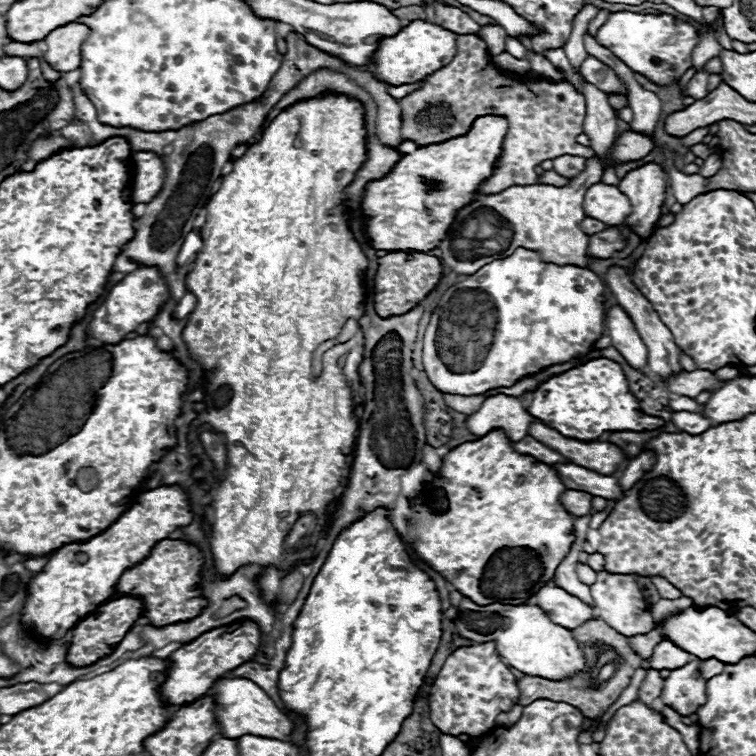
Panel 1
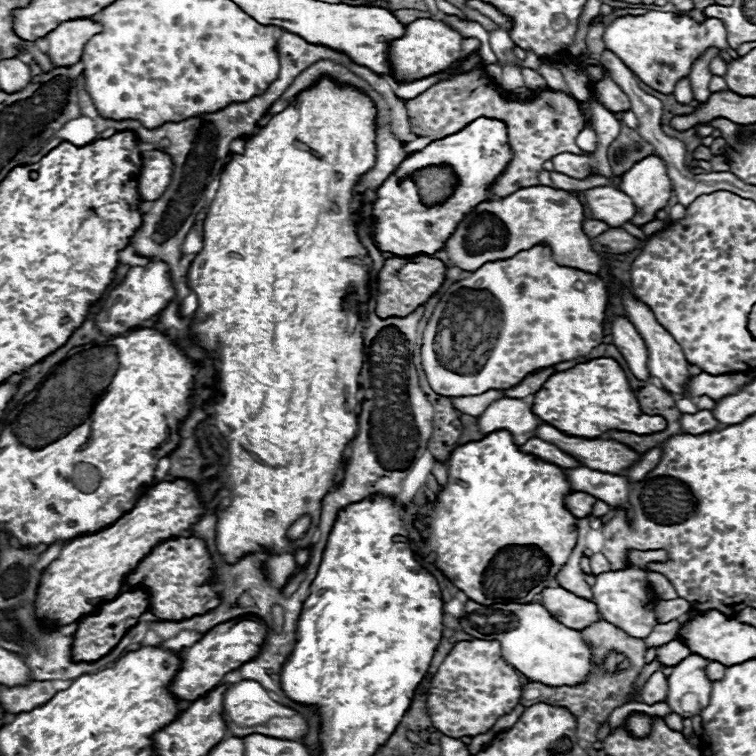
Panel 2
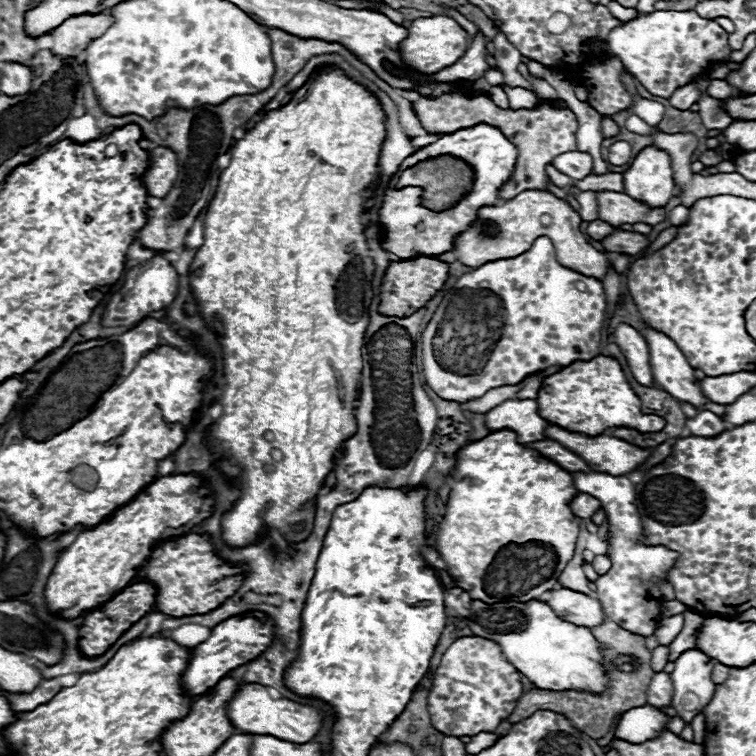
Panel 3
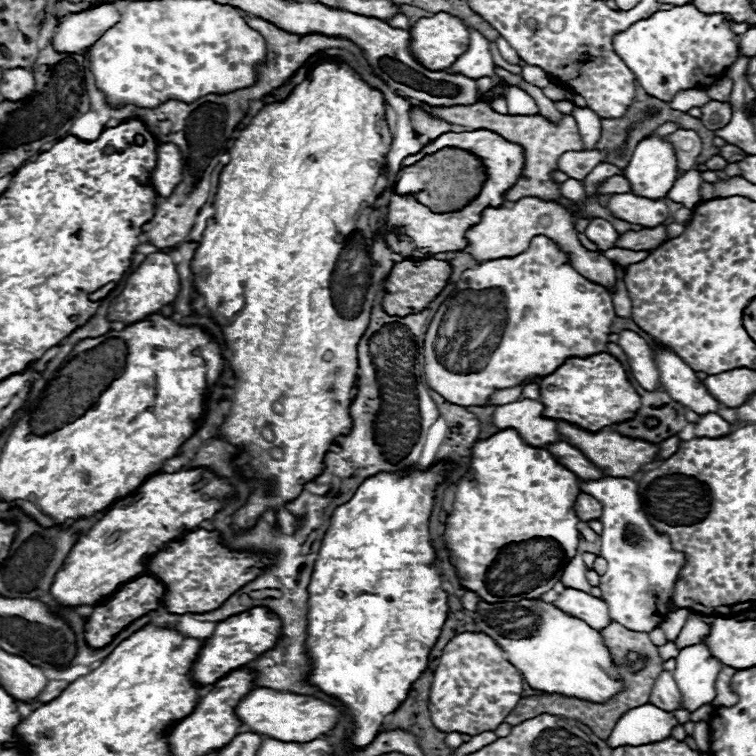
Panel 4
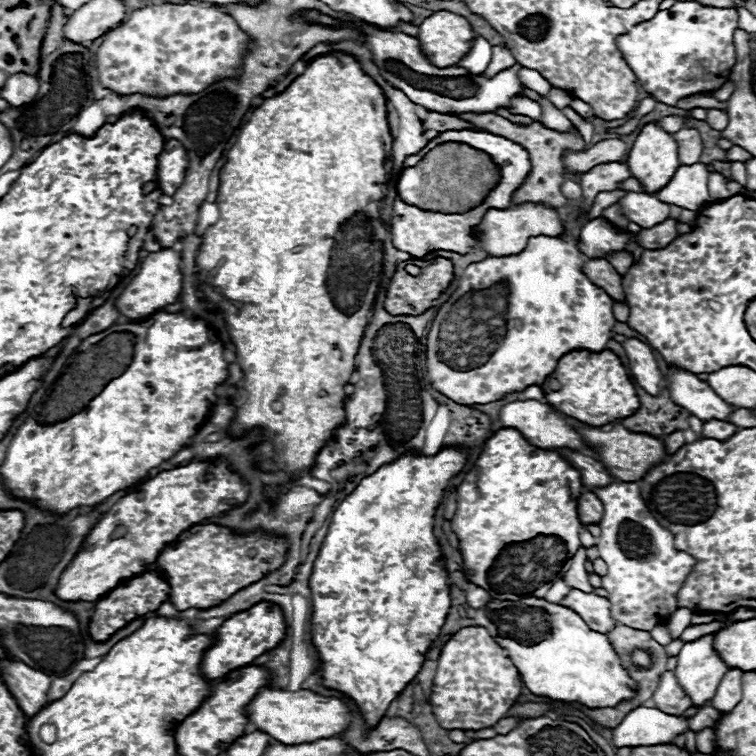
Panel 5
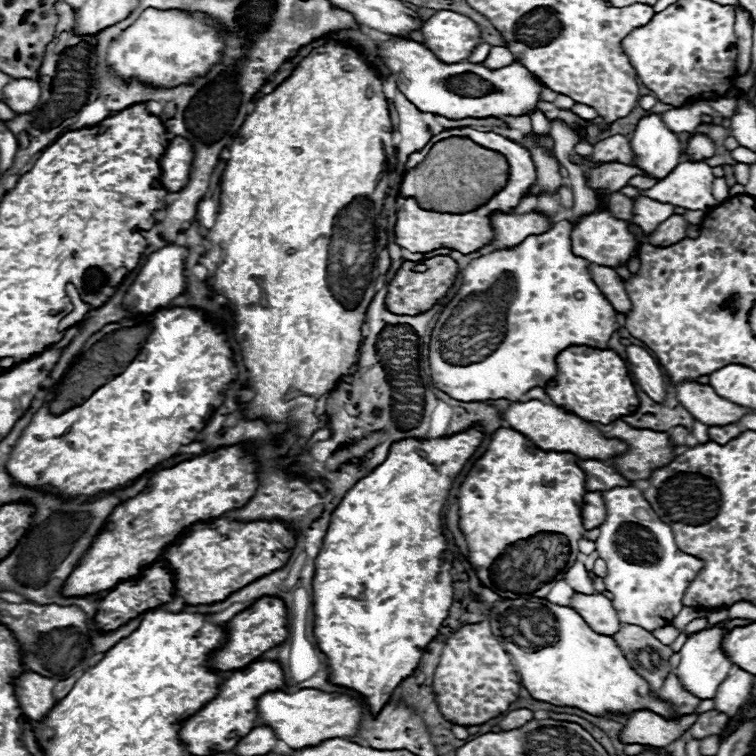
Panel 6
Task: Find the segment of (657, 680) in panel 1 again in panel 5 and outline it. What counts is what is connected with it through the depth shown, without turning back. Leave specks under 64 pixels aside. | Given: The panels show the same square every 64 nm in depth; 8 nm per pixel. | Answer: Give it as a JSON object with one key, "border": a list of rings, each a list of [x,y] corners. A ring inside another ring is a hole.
{"border":[[[670,670],[660,676],[658,688],[652,694],[652,702],[662,712],[674,714],[674,716],[680,716],[684,710],[688,710],[692,706],[690,698],[682,692],[682,688],[678,686],[678,680],[676,680],[674,672],[670,672]]]}

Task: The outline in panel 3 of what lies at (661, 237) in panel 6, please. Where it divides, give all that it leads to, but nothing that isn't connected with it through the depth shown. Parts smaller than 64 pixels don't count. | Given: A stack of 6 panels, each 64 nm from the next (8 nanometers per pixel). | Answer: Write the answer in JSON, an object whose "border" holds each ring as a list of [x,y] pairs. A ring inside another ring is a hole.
{"border":[[[614,230],[606,242],[602,242],[608,252],[624,252],[624,254],[638,254],[648,246],[648,238],[644,234],[636,232],[624,232],[624,230]]]}

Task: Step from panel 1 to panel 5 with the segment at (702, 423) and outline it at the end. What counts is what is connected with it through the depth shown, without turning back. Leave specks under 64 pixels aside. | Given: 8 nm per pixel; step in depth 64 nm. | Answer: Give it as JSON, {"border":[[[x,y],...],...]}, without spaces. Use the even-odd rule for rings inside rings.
{"border":[[[708,420],[708,422],[702,424],[702,436],[714,438],[714,440],[726,440],[738,430],[740,430],[738,426],[734,426],[730,422],[724,422],[724,420]]]}

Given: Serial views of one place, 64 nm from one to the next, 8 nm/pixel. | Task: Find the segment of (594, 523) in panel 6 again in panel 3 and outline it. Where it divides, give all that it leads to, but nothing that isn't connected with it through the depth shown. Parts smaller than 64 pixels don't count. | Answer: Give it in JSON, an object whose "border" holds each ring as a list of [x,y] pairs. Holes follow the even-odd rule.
{"border":[[[576,494],[572,500],[570,500],[570,510],[574,512],[574,516],[578,518],[590,518],[596,510],[600,508],[600,502],[588,494]]]}

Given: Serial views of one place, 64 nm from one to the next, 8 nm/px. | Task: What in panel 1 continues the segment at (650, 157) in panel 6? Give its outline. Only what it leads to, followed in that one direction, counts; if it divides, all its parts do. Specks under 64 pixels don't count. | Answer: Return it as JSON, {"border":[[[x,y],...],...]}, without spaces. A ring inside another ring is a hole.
{"border":[[[646,164],[628,172],[620,184],[620,192],[628,196],[632,214],[624,224],[632,228],[642,240],[648,240],[656,232],[656,222],[662,216],[662,204],[666,200],[666,174],[658,164]]]}

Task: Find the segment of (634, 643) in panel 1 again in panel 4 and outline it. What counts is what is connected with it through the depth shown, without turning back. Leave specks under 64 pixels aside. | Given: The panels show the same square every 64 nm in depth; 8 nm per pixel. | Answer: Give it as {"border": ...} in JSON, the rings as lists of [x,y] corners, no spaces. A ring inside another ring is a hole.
{"border":[[[680,608],[680,610],[676,610],[676,612],[666,614],[666,618],[662,620],[660,628],[664,630],[664,636],[666,636],[666,640],[668,640],[668,642],[678,638],[678,632],[684,628],[688,614],[692,614],[692,612],[690,612],[690,610],[686,610],[686,608]]]}

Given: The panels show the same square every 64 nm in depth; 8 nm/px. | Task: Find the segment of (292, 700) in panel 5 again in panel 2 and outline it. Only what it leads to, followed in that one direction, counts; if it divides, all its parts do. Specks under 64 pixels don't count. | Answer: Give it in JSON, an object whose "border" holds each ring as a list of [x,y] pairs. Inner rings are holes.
{"border":[[[242,680],[228,684],[222,700],[222,716],[232,736],[244,738],[248,734],[264,734],[280,740],[294,740],[302,738],[308,730],[306,720],[292,708],[286,708],[270,698],[270,694],[254,680]]]}

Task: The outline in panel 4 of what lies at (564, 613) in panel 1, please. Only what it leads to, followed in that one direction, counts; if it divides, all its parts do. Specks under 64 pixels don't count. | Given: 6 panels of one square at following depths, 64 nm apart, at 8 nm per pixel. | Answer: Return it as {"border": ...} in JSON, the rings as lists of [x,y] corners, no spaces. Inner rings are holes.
{"border":[[[566,588],[562,594],[558,594],[558,600],[552,602],[556,608],[560,608],[562,612],[590,624],[590,628],[594,630],[602,630],[606,628],[606,624],[610,624],[608,618],[608,606],[604,600],[574,590],[574,588]]]}

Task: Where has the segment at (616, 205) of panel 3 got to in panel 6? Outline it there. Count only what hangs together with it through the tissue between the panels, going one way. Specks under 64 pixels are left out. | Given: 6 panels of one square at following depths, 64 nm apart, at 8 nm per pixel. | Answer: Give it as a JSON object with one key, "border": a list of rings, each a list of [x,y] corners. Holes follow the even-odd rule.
{"border":[[[636,196],[632,200],[634,200],[632,222],[638,224],[644,230],[644,234],[654,232],[654,228],[658,228],[658,224],[662,224],[662,220],[668,220],[676,210],[672,204],[664,204],[664,202],[652,200],[648,196]]]}

